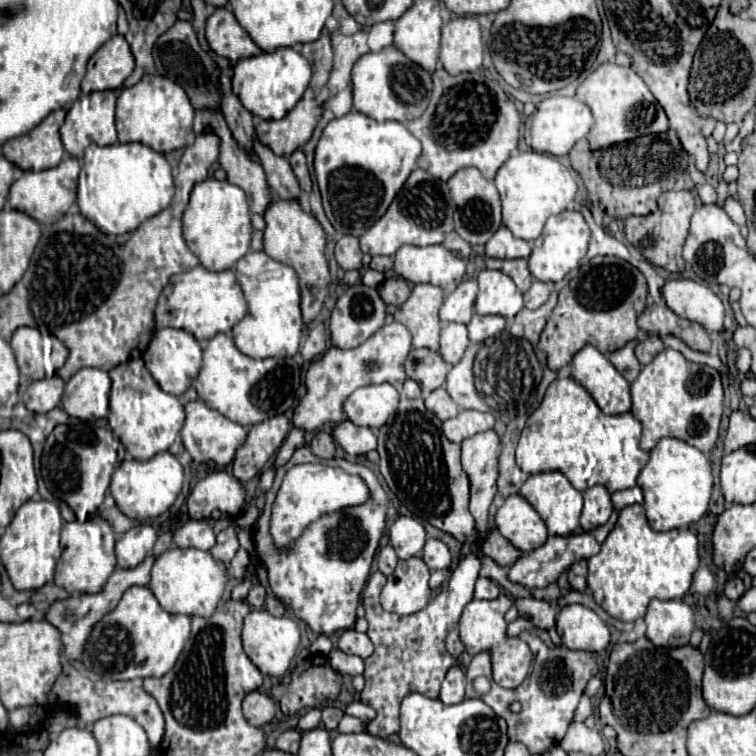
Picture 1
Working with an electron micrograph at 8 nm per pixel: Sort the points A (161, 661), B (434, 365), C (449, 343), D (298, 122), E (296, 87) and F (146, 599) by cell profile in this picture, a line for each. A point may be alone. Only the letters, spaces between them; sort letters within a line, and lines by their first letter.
A F
B
C
D
E

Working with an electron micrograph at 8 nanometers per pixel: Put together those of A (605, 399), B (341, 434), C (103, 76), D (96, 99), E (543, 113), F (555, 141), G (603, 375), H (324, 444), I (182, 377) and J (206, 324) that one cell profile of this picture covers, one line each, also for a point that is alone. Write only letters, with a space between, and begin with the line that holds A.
A G
B
C
D
E F
H
I
J

